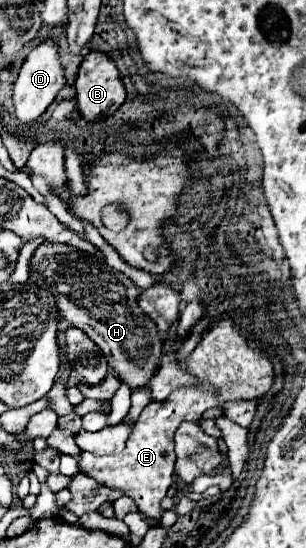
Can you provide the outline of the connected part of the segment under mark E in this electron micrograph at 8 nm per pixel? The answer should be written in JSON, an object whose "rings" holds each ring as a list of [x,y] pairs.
{"rings":[[[221,321],[219,325],[211,327],[197,349],[191,353],[187,361],[189,373],[201,379],[203,387],[181,387],[173,391],[165,401],[151,401],[141,411],[139,421],[135,423],[127,447],[117,455],[95,457],[89,451],[81,451],[77,455],[79,471],[93,477],[97,483],[111,489],[121,489],[127,497],[131,497],[139,511],[147,513],[153,519],[161,515],[161,499],[167,495],[167,489],[173,485],[173,465],[175,465],[175,451],[173,451],[173,433],[183,421],[197,421],[201,419],[203,411],[217,407],[221,401],[235,401],[235,399],[257,399],[267,393],[273,385],[273,365],[271,361],[259,351],[251,349],[245,343],[245,337],[235,329],[231,321]]]}

